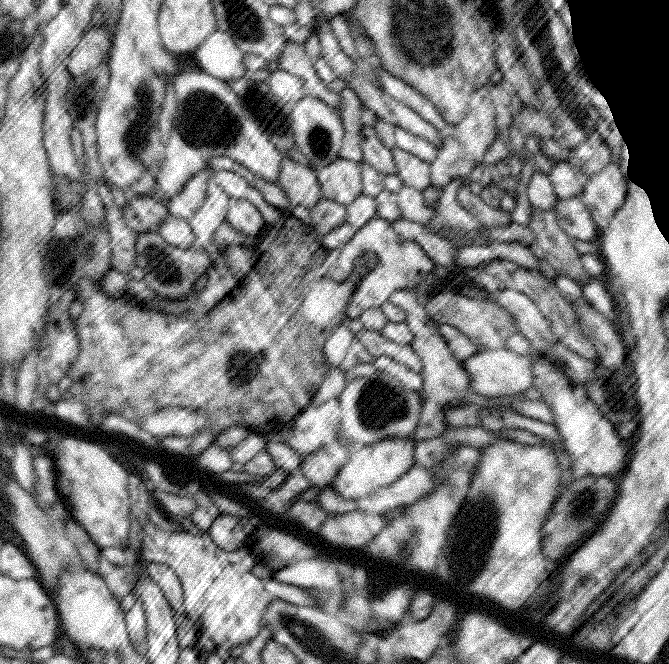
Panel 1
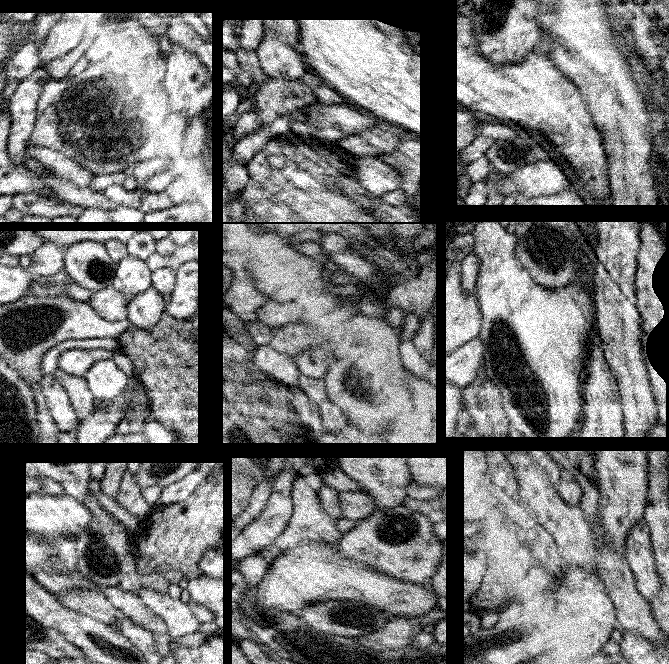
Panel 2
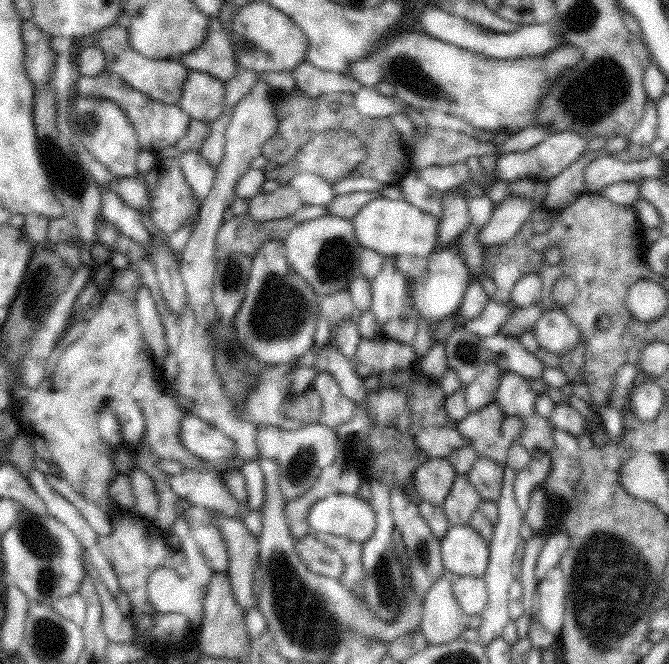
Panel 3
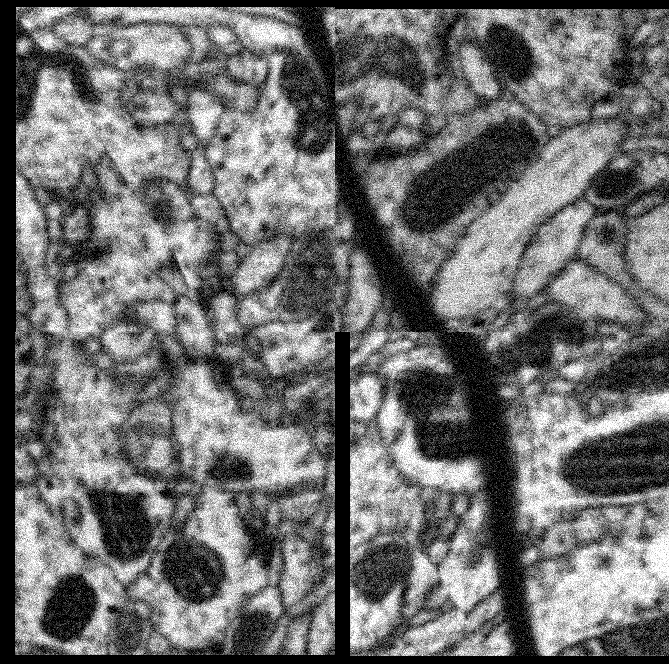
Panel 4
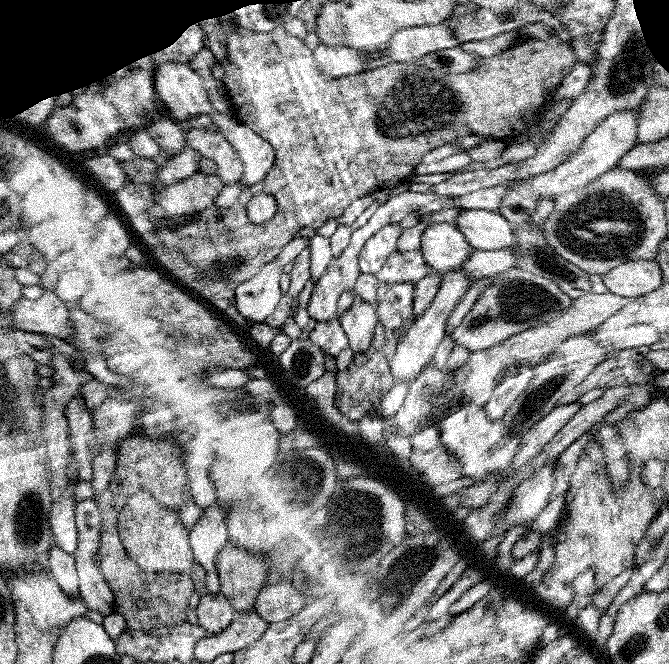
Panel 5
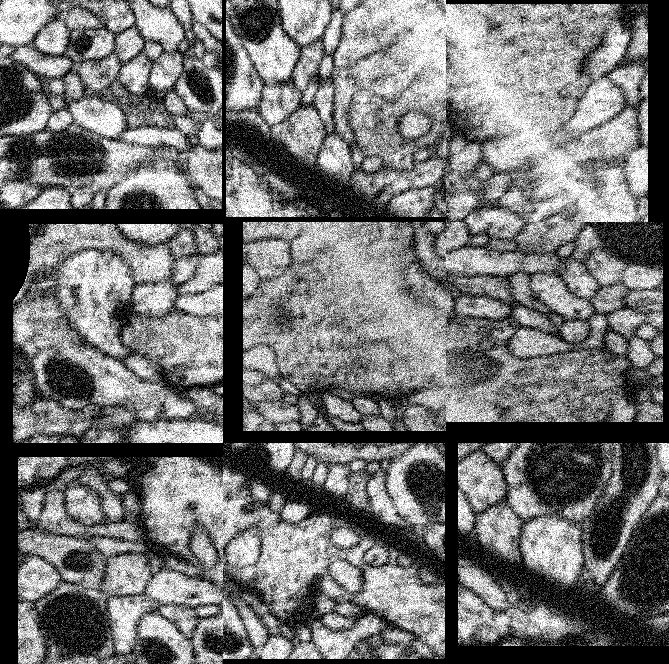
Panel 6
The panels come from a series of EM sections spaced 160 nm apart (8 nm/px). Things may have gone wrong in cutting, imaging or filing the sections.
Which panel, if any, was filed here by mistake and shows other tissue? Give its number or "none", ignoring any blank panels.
4

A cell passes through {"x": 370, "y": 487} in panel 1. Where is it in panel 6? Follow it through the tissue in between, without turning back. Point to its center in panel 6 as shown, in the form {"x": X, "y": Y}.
{"x": 304, "y": 4}

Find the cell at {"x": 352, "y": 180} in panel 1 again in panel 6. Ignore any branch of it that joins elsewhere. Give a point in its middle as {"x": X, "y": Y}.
{"x": 97, "y": 43}

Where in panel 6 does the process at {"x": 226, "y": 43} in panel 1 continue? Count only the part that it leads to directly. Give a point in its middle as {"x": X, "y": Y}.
{"x": 56, "y": 67}

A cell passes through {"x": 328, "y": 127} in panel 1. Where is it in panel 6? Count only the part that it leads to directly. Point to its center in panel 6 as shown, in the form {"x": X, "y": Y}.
{"x": 55, "y": 38}

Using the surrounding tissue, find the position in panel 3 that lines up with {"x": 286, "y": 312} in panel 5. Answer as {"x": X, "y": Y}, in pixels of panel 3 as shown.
{"x": 530, "y": 364}

